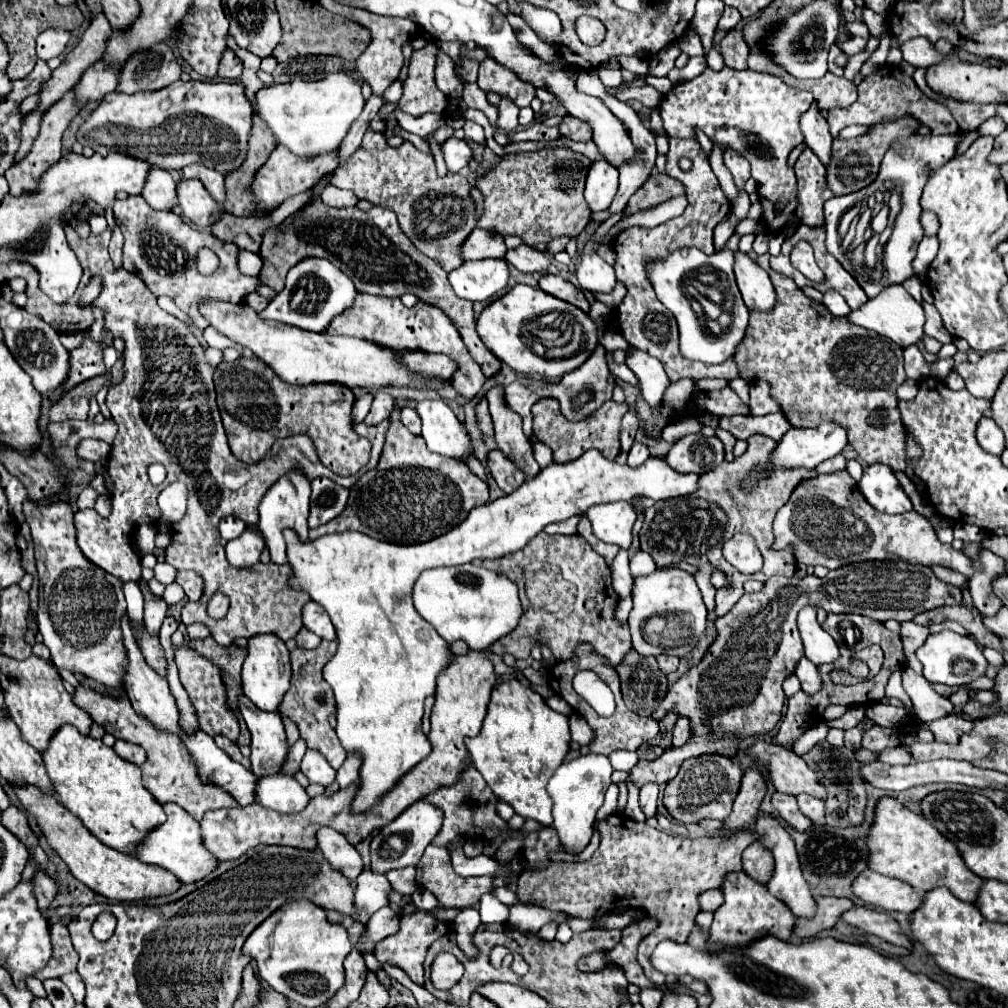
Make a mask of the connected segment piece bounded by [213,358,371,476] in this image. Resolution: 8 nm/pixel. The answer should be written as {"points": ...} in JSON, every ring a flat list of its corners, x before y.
{"points":[[237,358,215,368,217,404,231,452,243,462,257,462,277,438,307,434,313,438,321,462,339,476,351,476,369,460,371,444,353,432,353,392,343,384,291,386,259,358]]}

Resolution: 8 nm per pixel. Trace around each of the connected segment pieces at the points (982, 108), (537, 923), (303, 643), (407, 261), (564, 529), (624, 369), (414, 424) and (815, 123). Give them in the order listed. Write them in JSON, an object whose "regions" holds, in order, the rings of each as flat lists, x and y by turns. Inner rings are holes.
{"regions":[[[927,82,917,84,921,92,925,92,925,96,931,96,935,102,943,102,949,112,953,114,955,122,959,124,961,130,975,130,983,120,995,116,995,104,975,104,975,102,965,102,965,100,955,100,955,98,947,98,943,94,937,94,935,90,931,90,927,86]],[[511,904,509,906,509,926,521,932,537,932,547,922,565,922,563,912,551,912,547,908,537,906,523,906,523,904]],[[301,628,299,634,295,636,295,640,297,640,297,646,301,646,301,648,315,648,321,642,321,638,317,634,313,634,311,630,307,630,307,628]],[[315,198,311,204,305,206,303,214,289,228,285,228,281,234,273,234,275,236,271,236,271,244,263,244,261,252,269,256,269,268,273,266,275,270,279,270,279,278,261,280,275,292,283,290,283,276,295,264,295,260,301,260,303,256,327,258,353,280,359,292,377,296,403,296,409,292,415,294,419,300,441,308,457,326,469,354,481,366,483,374,493,376,501,368,501,360,491,350,487,350,475,330,473,304,457,298,451,292,451,286,447,284,447,272,439,268,439,264,435,266,431,258,423,256,411,244,411,240,407,240,397,224,395,212,383,206,373,206,369,212,361,212,357,208,329,208,319,198]],[[571,516,569,520,565,520,563,524,549,524,547,528,545,528,545,532,547,534,575,534,577,532,577,524,579,524,579,518,581,516]],[[609,354,609,370,611,370,613,376,619,376,623,382,633,384,633,386,639,388,639,380,637,380,637,376,631,372,631,368,629,368,627,364,615,364,613,358,611,358,611,354]],[[403,408,401,418,403,418,403,424,405,424,415,436,421,436,421,420,419,420,419,416,417,416,417,412,415,412,413,408]],[[813,102,811,108,801,116,799,126,801,126,801,132,805,136,805,144,827,166,829,164,829,158,831,158,831,142,833,142,833,136,829,134,827,120,823,118,817,102]]]}

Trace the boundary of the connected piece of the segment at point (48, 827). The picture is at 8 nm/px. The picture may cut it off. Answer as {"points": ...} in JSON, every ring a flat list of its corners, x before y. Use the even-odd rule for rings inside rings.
{"points":[[11,784,11,788,17,794,17,798,21,800,23,808,37,820,37,826,43,832,43,836,47,838,47,844,69,866,71,874,79,882,89,886,91,890,99,892,101,896,105,896,109,900,131,902,131,900,141,900,141,898,149,898,149,896,171,894,179,888,179,880,175,880,175,876,171,876,171,872,167,872,165,868,159,868,155,864,145,864,127,852,105,846,53,794,45,794,45,792,41,792,41,788,37,788,33,784,21,784,21,786]]}

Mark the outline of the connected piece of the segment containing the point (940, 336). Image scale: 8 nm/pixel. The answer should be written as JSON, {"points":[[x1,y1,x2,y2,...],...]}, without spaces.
{"points":[[921,302,921,308,923,308,923,312,925,312,925,326,923,326,923,330,925,330,925,334,927,336,933,336,935,340,939,340,939,342,951,342,953,338,949,336,949,334,945,334,945,328,943,328,943,324,941,324,941,316,939,316,939,312,937,312,937,308,933,306,933,304,927,304,927,302]]}

